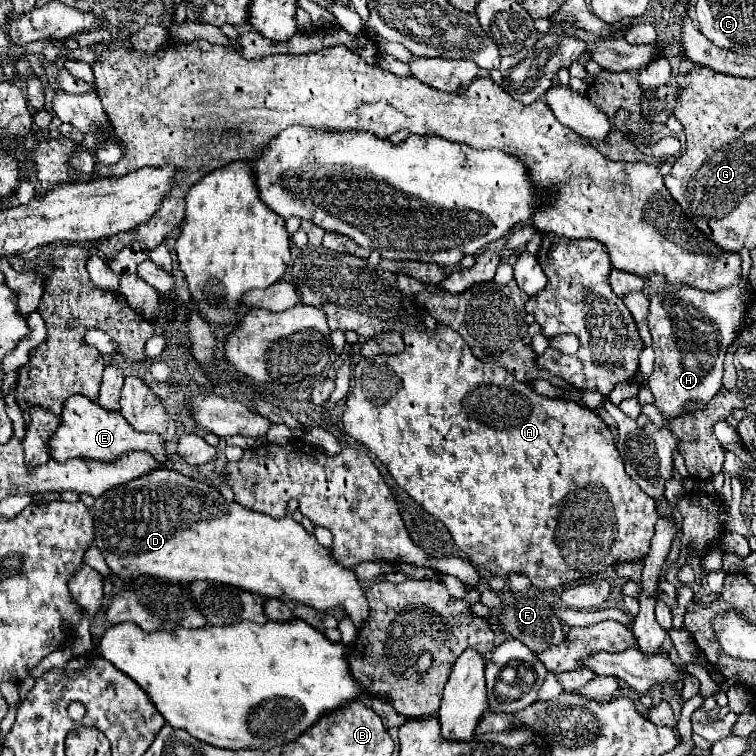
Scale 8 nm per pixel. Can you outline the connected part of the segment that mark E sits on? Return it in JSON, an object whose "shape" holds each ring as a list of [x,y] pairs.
{"shape":[[[75,394],[65,402],[61,424],[55,436],[49,440],[49,446],[51,446],[53,460],[59,460],[59,462],[65,462],[69,458],[91,458],[91,460],[113,462],[121,454],[131,452],[131,450],[145,450],[159,464],[167,460],[165,440],[159,434],[139,434],[127,424],[127,420],[119,412],[109,412],[101,408],[97,402],[91,402],[89,398],[81,394]]]}

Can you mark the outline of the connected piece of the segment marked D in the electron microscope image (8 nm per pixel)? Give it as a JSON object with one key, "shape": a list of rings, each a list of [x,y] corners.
{"shape":[[[155,468],[95,498],[93,520],[95,544],[103,552],[111,572],[119,578],[131,580],[147,574],[179,584],[193,580],[211,580],[245,588],[247,592],[257,592],[265,598],[279,598],[281,602],[301,602],[315,608],[317,612],[339,608],[353,620],[357,628],[363,628],[363,624],[367,624],[369,620],[367,598],[357,574],[345,568],[329,548],[321,546],[315,536],[301,526],[301,522],[293,520],[291,516],[275,520],[237,502],[229,502],[211,482],[197,482],[177,470]]]}

